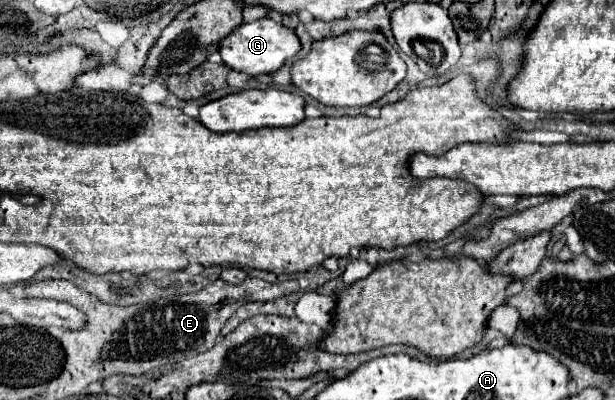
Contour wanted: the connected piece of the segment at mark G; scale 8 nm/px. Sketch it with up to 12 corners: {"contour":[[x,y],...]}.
{"contour":[[267,19],[239,25],[219,45],[229,69],[275,73],[299,37]]}

